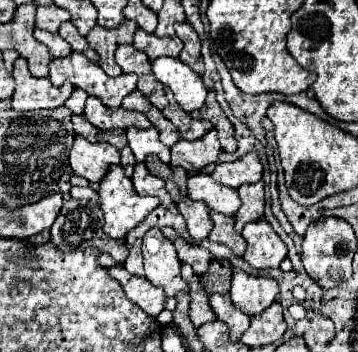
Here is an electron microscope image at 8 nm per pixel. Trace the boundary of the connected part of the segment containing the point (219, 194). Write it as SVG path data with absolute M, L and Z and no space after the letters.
M209 174L191 176L187 188L189 188L191 200L201 200L207 204L207 208L221 212L225 216L235 216L235 212L241 206L237 190L231 190L227 186L217 184Z

